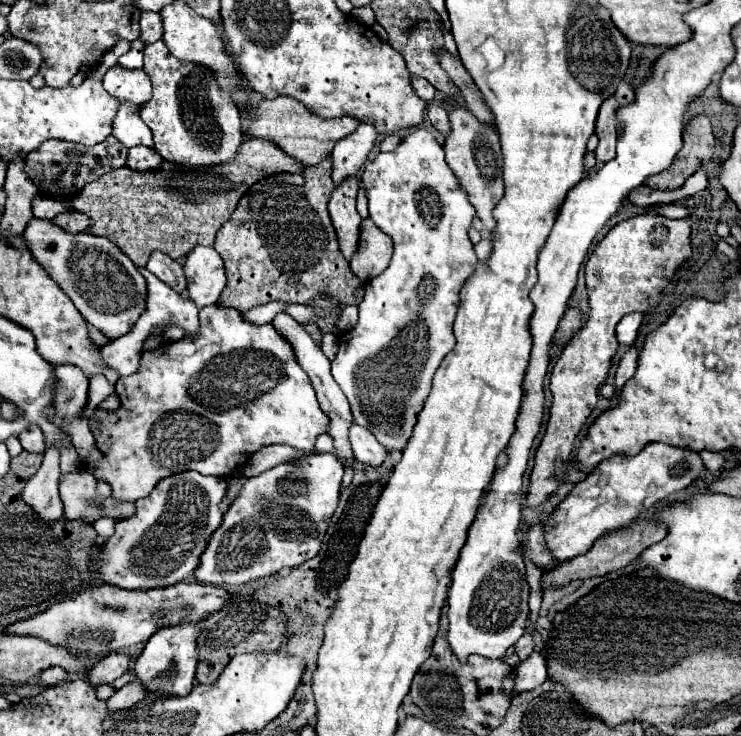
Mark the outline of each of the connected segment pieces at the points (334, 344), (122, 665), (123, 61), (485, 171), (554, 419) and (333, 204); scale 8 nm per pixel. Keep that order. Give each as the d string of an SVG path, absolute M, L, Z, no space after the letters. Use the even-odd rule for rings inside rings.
M333 333L324 334L320 348L325 356L332 361L338 352L338 341L336 341L336 336Z
M111 652L91 668L89 680L93 684L111 684L115 678L119 678L121 674L125 674L129 670L131 662L133 662L131 654Z
M135 40L133 42L135 46L131 46L131 50L127 52L127 54L123 54L121 58L119 58L119 66L123 66L123 68L127 68L127 70L139 70L141 66L143 66L143 44L139 42L139 40Z
M457 102L451 104L449 108L449 124L451 130L445 136L445 158L449 168L455 172L455 176L461 180L463 188L469 194L469 202L477 208L477 216L481 218L483 226L487 232L495 228L495 220L491 210L503 196L503 178L501 178L501 168L503 168L503 158L501 158L501 148L499 148L499 136L491 124L485 124L477 120L467 108L459 106Z
M645 212L613 226L607 236L597 244L595 252L585 264L585 280L589 288L589 320L581 332L563 348L553 366L549 390L553 402L549 408L549 422L543 440L535 452L535 466L529 478L527 506L543 504L555 490L553 476L555 460L565 458L573 450L575 436L589 418L597 404L597 388L603 384L611 358L617 352L615 326L629 312L651 312L659 302L663 286L671 280L673 272L691 256L691 226L687 220L671 220L659 212Z
M351 176L333 188L329 198L331 222L337 232L339 248L345 258L351 258L353 252L357 250L359 224L361 224L361 216L355 208L357 190L359 190L359 180Z

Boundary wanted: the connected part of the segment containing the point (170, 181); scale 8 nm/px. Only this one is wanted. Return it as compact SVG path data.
M253 138L253 140L245 140L239 146L239 152L237 152L237 156L233 156L233 160L215 164L215 166L183 170L183 166L165 160L161 164L161 168L157 168L155 172L135 172L127 166L115 168L115 170L103 174L99 180L89 182L83 190L79 190L75 194L75 198L71 200L71 208L89 216L89 220L91 220L89 232L91 234L107 236L107 240L111 240L115 246L119 246L133 260L133 264L137 268L143 268L153 250L161 250L177 260L177 258L189 254L199 244L213 246L217 230L231 218L233 210L237 208L239 198L247 192L247 188L251 184L255 184L259 178L269 176L269 174L299 172L301 168L303 168L303 164L285 156L285 152L281 152L275 144Z

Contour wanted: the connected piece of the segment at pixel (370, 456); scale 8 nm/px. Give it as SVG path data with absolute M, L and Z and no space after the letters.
M351 424L349 442L351 442L351 450L355 454L355 460L359 460L363 464L379 466L387 456L387 450L375 440L375 436L359 424Z

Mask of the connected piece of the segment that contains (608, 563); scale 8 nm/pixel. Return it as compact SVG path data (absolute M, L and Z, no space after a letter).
M641 520L639 524L633 524L629 528L621 528L617 532L611 532L611 534L603 536L599 542L595 542L589 552L577 556L575 560L561 562L557 568L545 572L545 576L543 576L543 588L563 586L563 584L567 584L571 580L585 580L585 578L603 576L603 574L609 574L613 570L619 570L619 568L627 566L631 560L635 560L645 548L649 548L651 544L663 540L663 536L665 536L663 526L653 526L647 520Z

